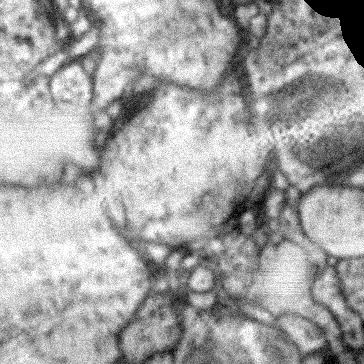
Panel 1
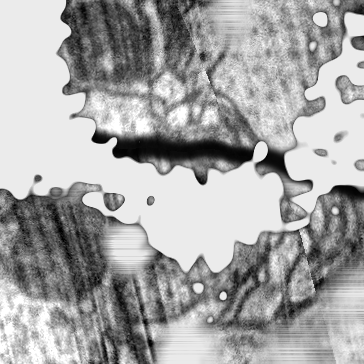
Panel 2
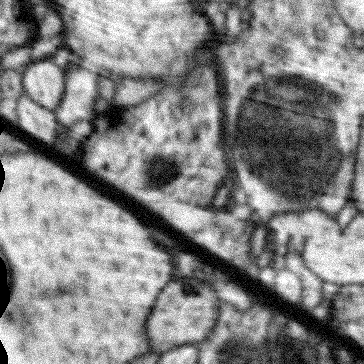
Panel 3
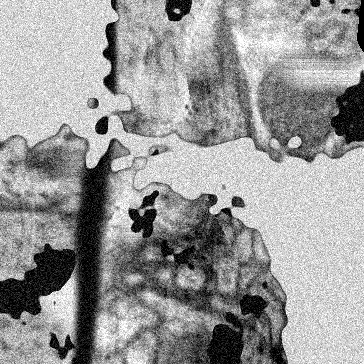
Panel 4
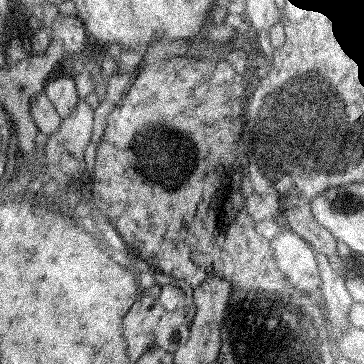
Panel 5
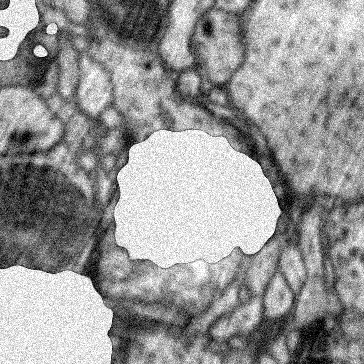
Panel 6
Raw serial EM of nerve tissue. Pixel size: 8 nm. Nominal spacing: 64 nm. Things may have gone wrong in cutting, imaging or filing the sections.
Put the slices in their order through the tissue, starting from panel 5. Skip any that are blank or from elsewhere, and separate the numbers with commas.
5, 6, 2, 3, 1, 4

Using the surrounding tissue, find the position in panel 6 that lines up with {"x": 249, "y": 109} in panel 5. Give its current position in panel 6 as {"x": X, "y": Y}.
{"x": 92, "y": 249}

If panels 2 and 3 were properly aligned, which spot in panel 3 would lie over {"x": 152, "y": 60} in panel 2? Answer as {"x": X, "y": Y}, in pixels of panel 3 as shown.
{"x": 255, "y": 328}

